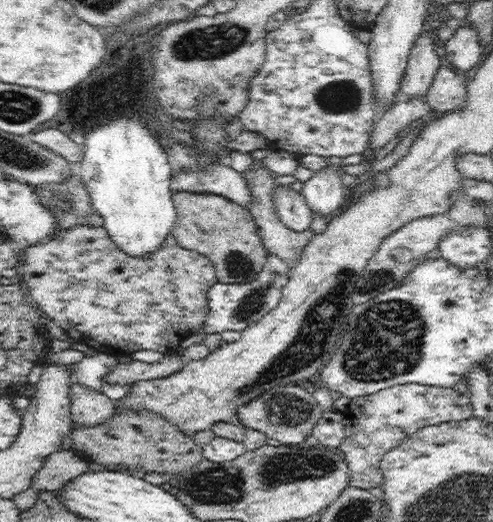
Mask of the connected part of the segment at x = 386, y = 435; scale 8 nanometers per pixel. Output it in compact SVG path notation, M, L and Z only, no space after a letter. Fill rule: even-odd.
M407 383L382 389L377 393L355 397L343 409L346 436L339 445L351 470L350 485L360 489L379 488L383 474L379 473L382 455L391 451L419 429L447 421L461 421L473 417L469 391L459 393L453 387L439 387Z

